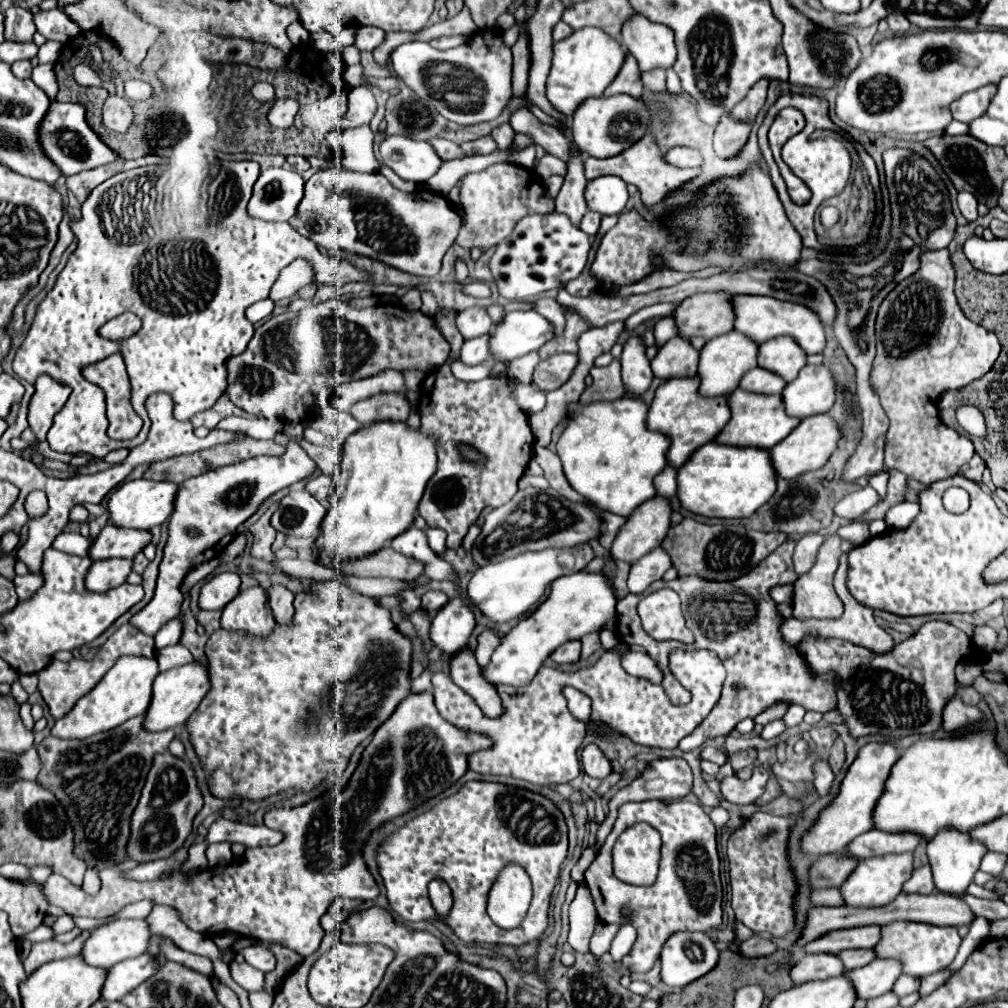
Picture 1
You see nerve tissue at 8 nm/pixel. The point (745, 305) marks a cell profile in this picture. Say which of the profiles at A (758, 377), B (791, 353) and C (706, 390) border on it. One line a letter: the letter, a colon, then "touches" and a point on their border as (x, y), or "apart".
A: apart
B: touches (788, 337)
C: touches (746, 337)

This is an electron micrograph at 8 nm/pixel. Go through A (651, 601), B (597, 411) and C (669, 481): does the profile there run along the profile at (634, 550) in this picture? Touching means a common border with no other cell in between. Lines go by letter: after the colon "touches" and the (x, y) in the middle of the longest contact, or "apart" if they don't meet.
A: apart
B: touches (640, 504)
C: touches (662, 495)

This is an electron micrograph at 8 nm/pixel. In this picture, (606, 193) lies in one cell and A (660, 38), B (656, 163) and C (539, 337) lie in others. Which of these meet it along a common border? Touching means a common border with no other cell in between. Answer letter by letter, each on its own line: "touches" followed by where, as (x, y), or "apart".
A: apart
B: touches (612, 175)
C: apart

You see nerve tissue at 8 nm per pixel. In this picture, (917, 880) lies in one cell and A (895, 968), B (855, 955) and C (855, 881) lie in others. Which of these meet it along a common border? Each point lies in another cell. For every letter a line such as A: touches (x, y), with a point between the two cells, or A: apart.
A: apart
B: apart
C: touches (906, 880)

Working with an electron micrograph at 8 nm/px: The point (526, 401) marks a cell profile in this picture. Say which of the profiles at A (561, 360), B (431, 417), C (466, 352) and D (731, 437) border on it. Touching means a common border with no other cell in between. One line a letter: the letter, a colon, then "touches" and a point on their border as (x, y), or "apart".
A: touches (539, 388)
B: touches (517, 402)
C: apart
D: apart

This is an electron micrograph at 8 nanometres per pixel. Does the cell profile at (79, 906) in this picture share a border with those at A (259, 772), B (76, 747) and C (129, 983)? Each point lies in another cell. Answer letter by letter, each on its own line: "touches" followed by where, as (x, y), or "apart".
A: touches (391, 713)
B: touches (107, 868)
C: apart

